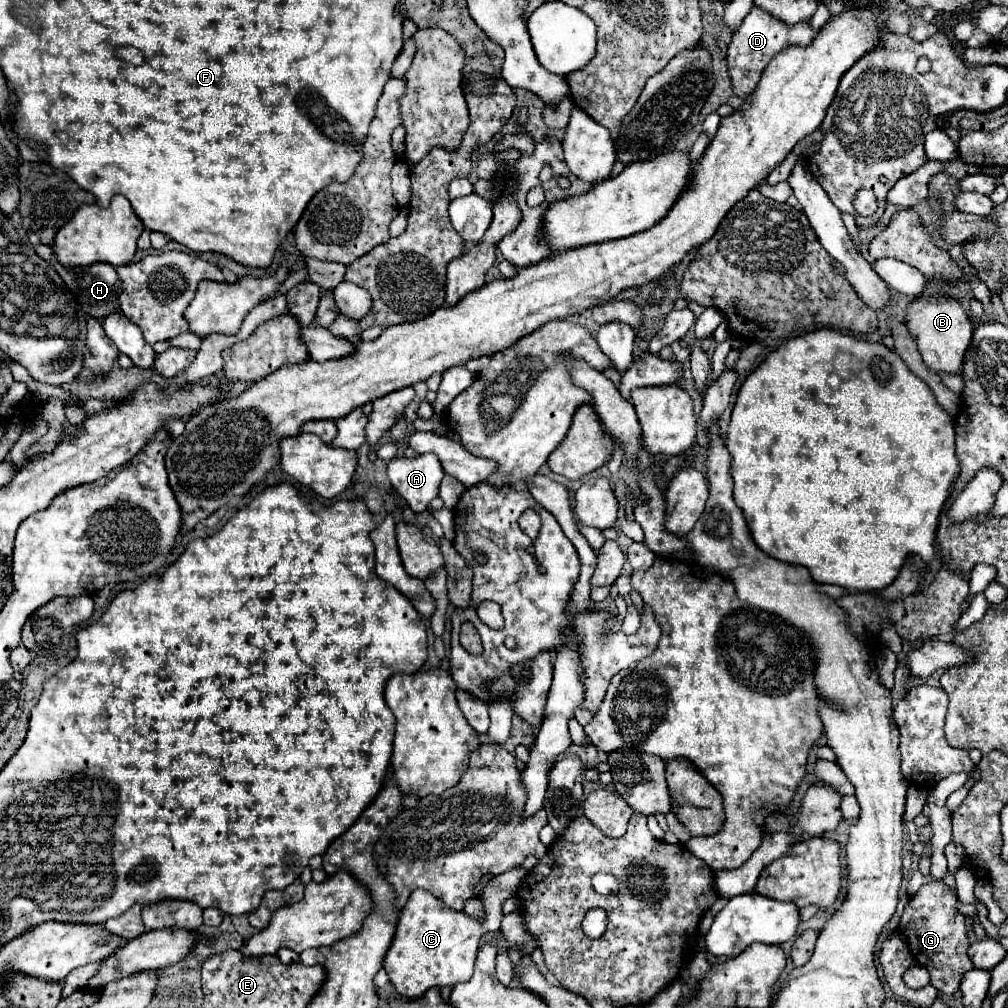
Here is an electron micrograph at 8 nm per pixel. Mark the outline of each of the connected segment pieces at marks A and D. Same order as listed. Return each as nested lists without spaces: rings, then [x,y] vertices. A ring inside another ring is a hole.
[[[428,453],[414,459],[394,457],[388,463],[388,479],[392,487],[406,499],[414,513],[420,513],[438,497],[438,487],[444,477],[440,461]]]
[[[754,7],[742,21],[740,29],[734,33],[730,45],[728,45],[728,73],[730,73],[730,81],[732,81],[732,89],[738,97],[746,99],[748,95],[752,95],[752,91],[756,89],[762,71],[768,67],[768,63],[772,61],[774,55],[778,55],[780,51],[792,47],[792,45],[808,45],[814,39],[814,31],[810,27],[810,23],[806,25],[782,25],[782,21],[774,19],[770,13]]]

